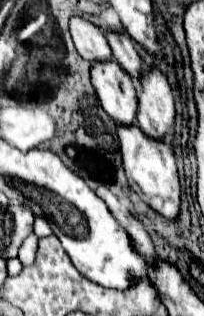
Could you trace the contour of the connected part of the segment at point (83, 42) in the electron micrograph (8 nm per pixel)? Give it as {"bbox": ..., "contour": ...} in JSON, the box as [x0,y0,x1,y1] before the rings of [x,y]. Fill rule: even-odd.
{"bbox":[69,16,113,64],"contour":[[[73,16],[69,26],[71,26],[71,36],[75,42],[75,48],[83,60],[87,60],[89,64],[95,64],[95,62],[113,58],[107,38],[99,26],[87,22],[81,16]]]}

